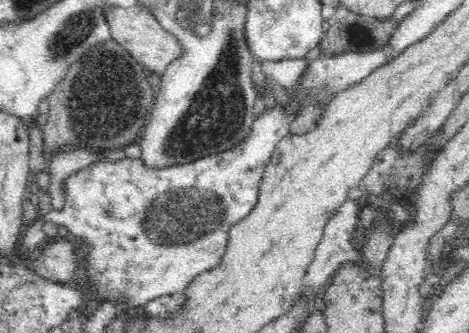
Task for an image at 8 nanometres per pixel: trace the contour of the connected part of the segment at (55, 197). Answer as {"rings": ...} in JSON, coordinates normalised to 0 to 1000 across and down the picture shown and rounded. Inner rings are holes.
{"rings":[[[136,441],[124,462],[107,471],[104,589],[111,601],[111,631],[136,625],[134,553],[147,529],[222,474],[220,456],[205,456],[196,447],[149,447],[149,441]]]}

